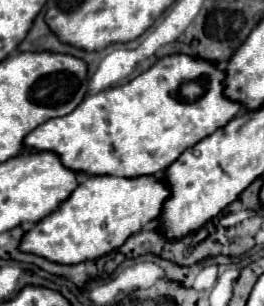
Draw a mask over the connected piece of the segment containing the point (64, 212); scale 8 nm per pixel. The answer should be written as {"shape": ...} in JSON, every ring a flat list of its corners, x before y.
{"shape":[[81,176,77,190,53,214,27,230,21,250,59,264,77,264,101,258,103,254,123,246,129,236,143,230,149,222,157,220,169,196,171,188,167,180,157,176]]}

